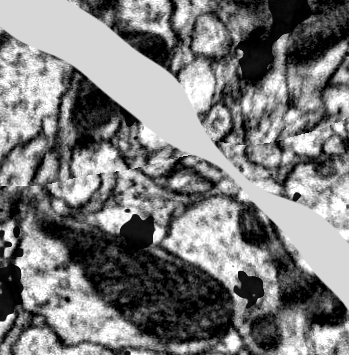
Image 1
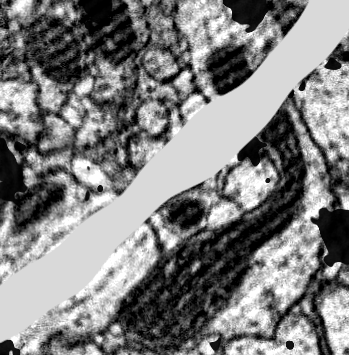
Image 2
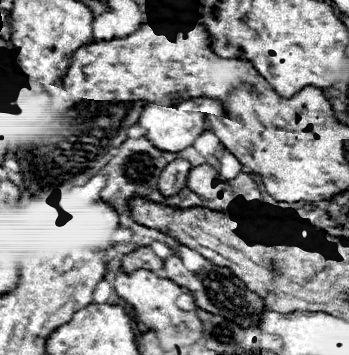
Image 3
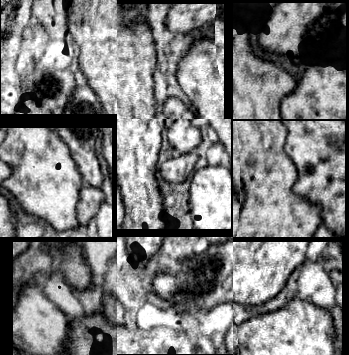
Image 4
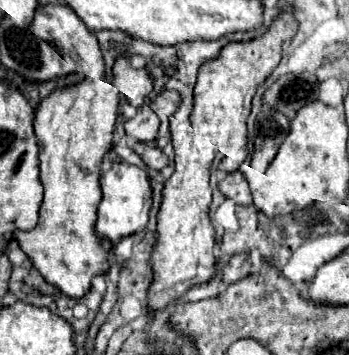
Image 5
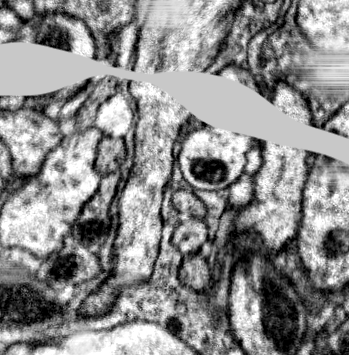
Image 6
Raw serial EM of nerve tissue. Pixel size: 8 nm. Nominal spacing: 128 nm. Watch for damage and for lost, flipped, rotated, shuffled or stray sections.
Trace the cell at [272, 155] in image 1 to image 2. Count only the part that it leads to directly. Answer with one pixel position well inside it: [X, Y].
[58, 134]

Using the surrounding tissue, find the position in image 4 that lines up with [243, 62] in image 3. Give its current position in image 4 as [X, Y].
[299, 142]

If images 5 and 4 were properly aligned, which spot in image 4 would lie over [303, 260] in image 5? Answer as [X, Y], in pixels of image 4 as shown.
[46, 282]

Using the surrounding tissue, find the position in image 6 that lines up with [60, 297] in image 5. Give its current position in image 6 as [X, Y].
[294, 57]

